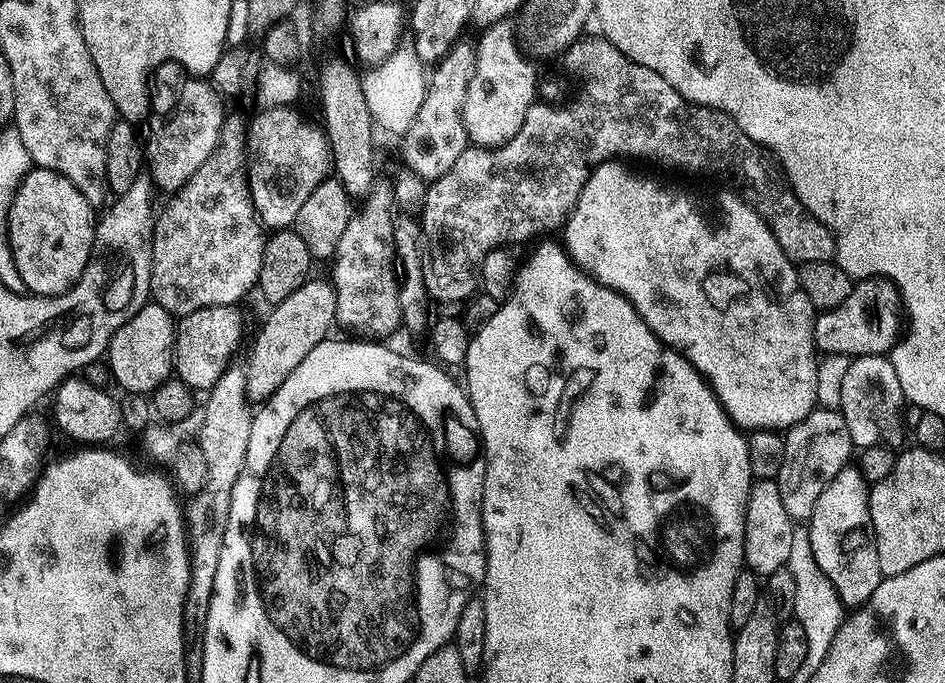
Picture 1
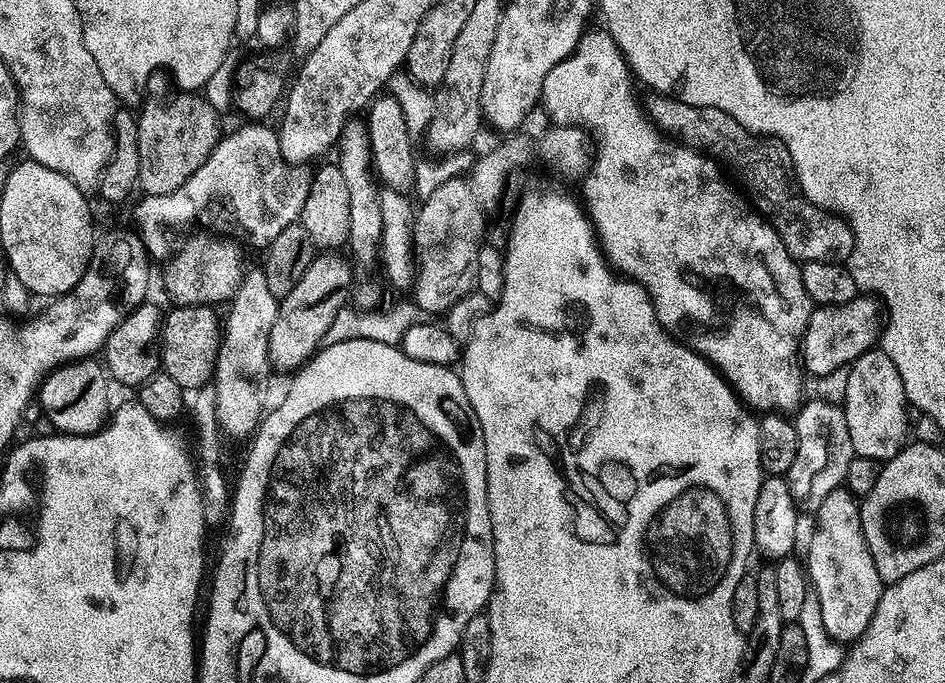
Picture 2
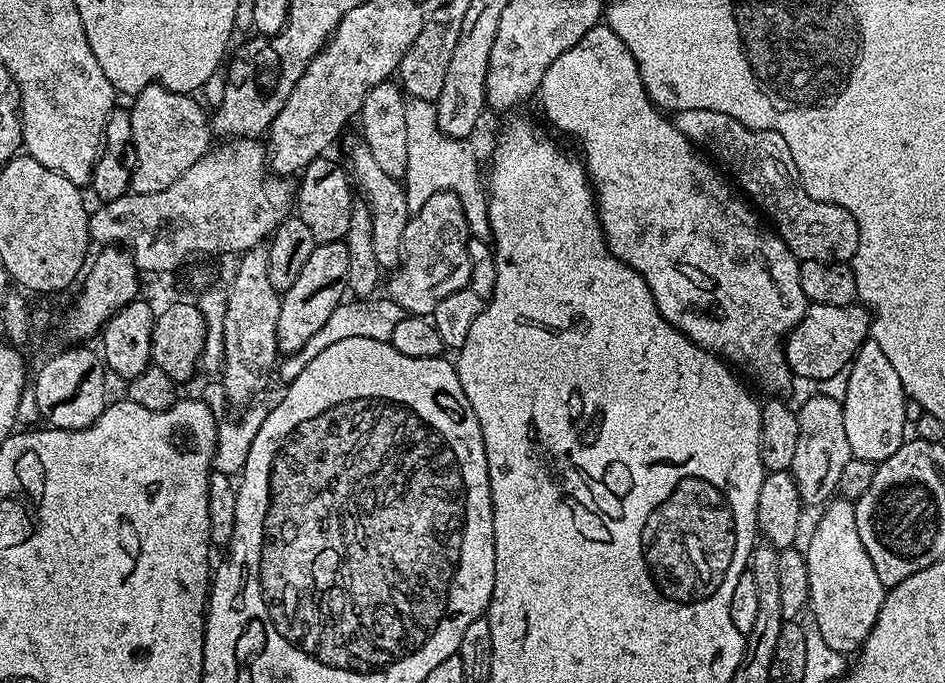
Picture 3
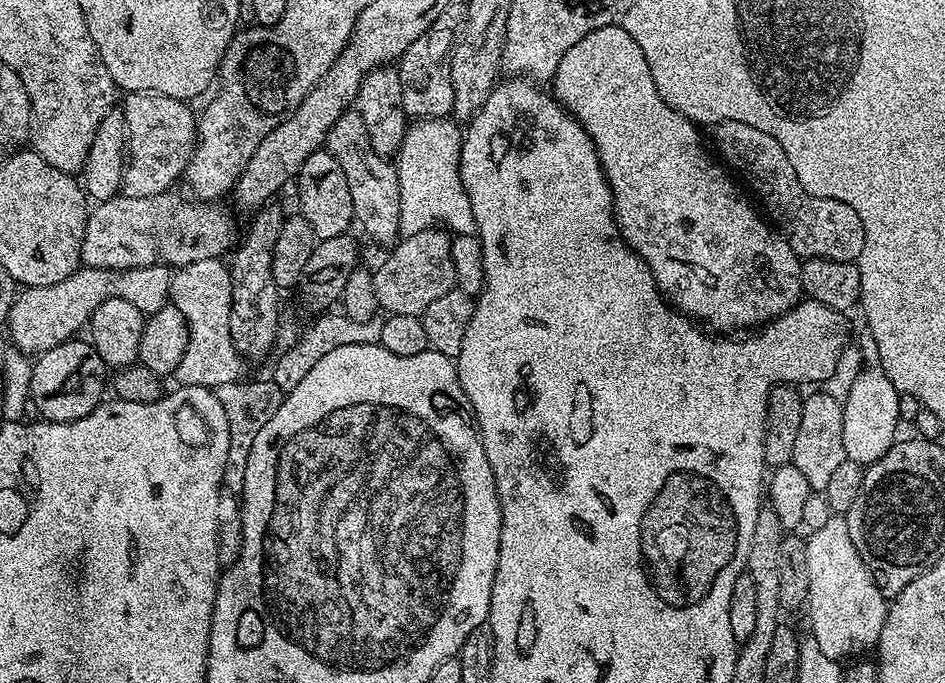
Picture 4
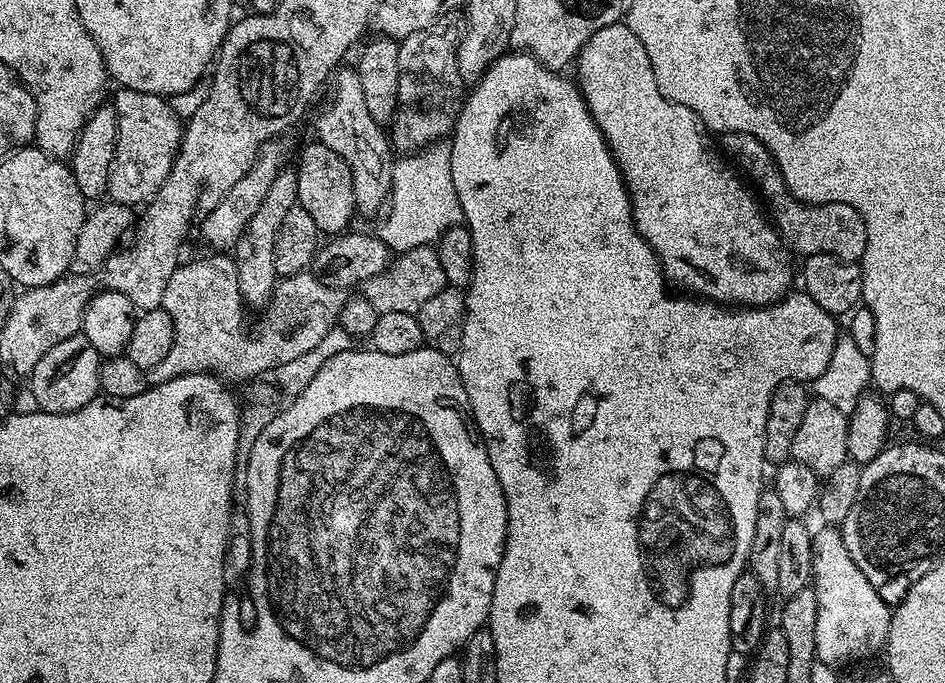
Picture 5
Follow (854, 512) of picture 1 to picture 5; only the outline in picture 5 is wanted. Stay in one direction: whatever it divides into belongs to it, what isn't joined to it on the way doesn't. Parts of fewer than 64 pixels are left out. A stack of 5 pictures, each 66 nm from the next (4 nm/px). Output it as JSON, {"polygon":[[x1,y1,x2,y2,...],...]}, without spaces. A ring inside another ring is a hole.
{"polygon":[[821,527,821,532,817,531,812,538,814,546,814,562,812,563,812,582,811,587,816,590,816,605,818,606,818,618,816,619,816,658,819,663,831,664,833,666,841,666,847,660,864,660,867,656,872,656,875,652,883,653,888,643,888,631,890,630,890,622,892,621,893,609,885,600,880,597,878,590,874,590,874,586,870,586,870,582,866,578,866,574,862,574,862,570,858,570,858,566,854,566,854,558,850,558,850,554,846,550,846,542,843,535,835,527]]}

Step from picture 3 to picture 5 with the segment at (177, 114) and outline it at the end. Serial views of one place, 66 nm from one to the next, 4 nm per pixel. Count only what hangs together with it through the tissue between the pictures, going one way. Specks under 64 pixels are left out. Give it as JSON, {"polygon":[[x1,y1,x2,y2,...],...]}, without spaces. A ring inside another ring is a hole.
{"polygon":[[129,88,123,89,122,95,124,108,118,111,118,138,108,175,107,195,117,204,137,206,153,199,166,182,180,151,184,129,182,120,176,117,165,97]]}

